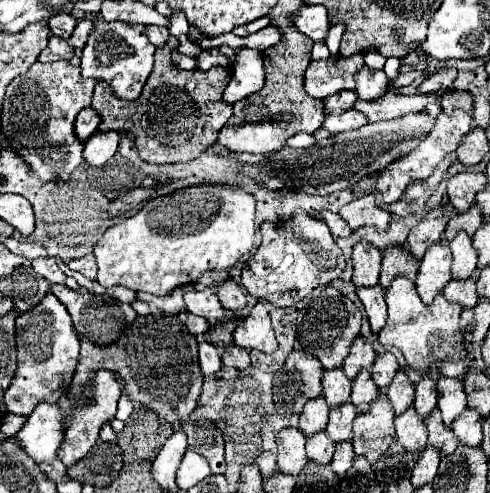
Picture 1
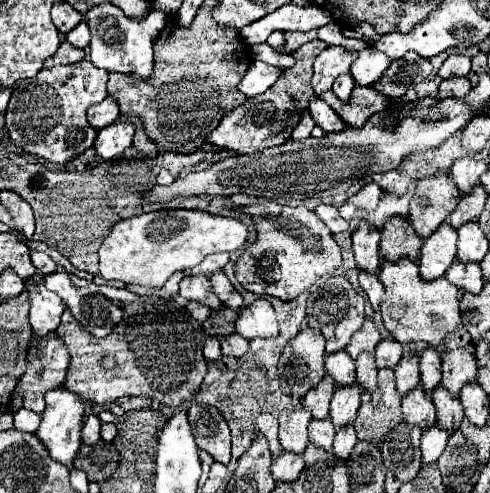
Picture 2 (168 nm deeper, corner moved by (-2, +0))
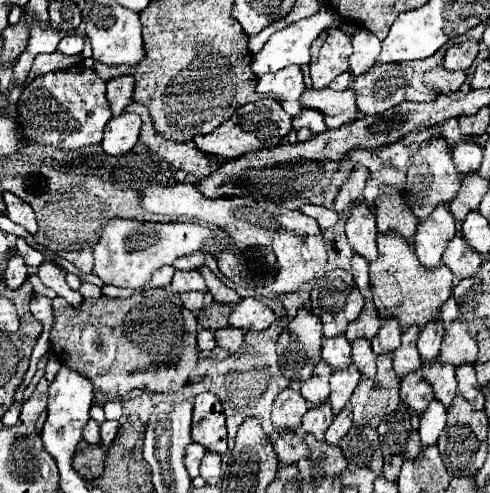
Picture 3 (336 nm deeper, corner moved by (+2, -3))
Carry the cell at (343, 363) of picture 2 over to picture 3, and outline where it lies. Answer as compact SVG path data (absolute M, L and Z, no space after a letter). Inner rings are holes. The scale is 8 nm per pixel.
M345 334L323 340L323 360L337 368L347 368L351 364L351 344L345 340Z

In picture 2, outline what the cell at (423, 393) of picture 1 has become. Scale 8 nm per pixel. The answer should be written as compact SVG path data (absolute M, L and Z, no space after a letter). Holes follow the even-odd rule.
M425 347L421 355L421 387L427 395L441 383L441 357L435 347Z

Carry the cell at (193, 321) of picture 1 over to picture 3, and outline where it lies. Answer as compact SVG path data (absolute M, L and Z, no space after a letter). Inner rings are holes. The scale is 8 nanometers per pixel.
M181 292L179 296L181 296L185 308L189 308L189 310L193 310L193 312L203 308L203 294L201 294L201 292Z

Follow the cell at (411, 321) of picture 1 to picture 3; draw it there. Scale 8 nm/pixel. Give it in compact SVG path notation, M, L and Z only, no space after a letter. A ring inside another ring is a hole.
M389 230L385 234L377 234L379 256L369 264L369 284L373 292L373 302L381 318L397 318L405 328L417 324L423 328L433 314L439 314L439 308L445 304L451 292L451 272L441 264L441 268L425 270L421 262L411 252L409 240L401 238L401 234Z

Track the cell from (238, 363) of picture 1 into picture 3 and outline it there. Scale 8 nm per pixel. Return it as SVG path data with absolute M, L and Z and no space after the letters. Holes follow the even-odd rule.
M221 328L215 332L215 340L221 348L225 348L227 352L237 352L243 346L243 332L239 328Z

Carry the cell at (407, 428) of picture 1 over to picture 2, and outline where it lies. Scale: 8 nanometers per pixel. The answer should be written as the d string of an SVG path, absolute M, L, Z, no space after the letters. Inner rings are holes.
M415 387L411 393L403 397L403 419L407 425L429 429L429 425L435 425L435 407L429 395L421 387Z

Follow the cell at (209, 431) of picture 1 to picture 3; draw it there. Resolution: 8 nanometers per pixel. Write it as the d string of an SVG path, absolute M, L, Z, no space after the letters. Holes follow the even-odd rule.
M203 392L195 398L191 438L193 442L199 442L211 452L227 452L227 428L223 406L221 400L211 392Z

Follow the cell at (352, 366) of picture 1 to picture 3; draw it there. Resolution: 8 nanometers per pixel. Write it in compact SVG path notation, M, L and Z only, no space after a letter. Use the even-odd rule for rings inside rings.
M365 302L365 308L361 312L361 316L357 316L357 320L353 320L353 324L349 324L345 336L349 342L353 342L359 336L365 336L367 340L371 340L377 330L381 326L381 318L377 316L377 308L373 308L373 302Z

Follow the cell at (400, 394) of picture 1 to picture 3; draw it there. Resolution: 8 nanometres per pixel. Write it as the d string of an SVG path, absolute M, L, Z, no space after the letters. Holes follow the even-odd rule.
M407 328L403 332L401 346L393 352L393 368L399 378L403 378L409 372L417 372L421 368L421 358L417 352L417 336L419 328Z

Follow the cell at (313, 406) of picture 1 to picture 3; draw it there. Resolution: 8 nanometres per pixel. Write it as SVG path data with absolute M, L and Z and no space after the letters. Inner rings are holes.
M323 360L315 364L313 374L309 380L301 382L301 394L309 402L309 406L319 406L329 398L329 376L333 374L333 368L329 368Z

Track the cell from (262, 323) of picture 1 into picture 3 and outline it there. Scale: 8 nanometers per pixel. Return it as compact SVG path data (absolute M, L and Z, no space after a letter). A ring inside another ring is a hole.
M243 298L231 312L229 324L241 330L265 330L275 322L273 310L255 298Z

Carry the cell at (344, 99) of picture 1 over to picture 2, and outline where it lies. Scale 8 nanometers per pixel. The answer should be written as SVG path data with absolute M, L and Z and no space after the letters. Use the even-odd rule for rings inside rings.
M349 73L337 77L337 81L333 83L333 93L335 93L341 101L349 101L353 89L355 89L355 81L353 81L353 77L351 77Z

